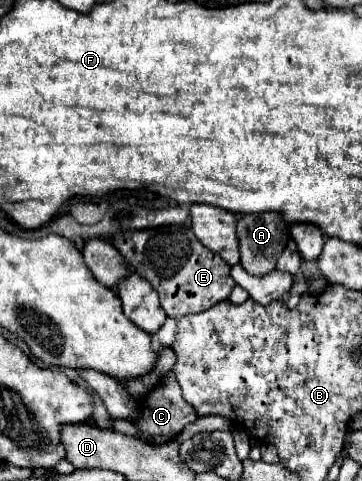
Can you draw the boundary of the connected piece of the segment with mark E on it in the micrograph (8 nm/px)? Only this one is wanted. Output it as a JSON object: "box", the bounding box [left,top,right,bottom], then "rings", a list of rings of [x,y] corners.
{"box":[112,224,234,320],"rings":[[[170,224],[148,230],[134,230],[132,238],[122,232],[112,238],[112,244],[118,248],[124,260],[132,264],[136,272],[140,272],[140,276],[150,280],[150,284],[160,294],[162,308],[176,320],[186,314],[198,314],[206,308],[212,308],[216,302],[226,300],[234,288],[228,264],[204,248],[188,226]]]}

